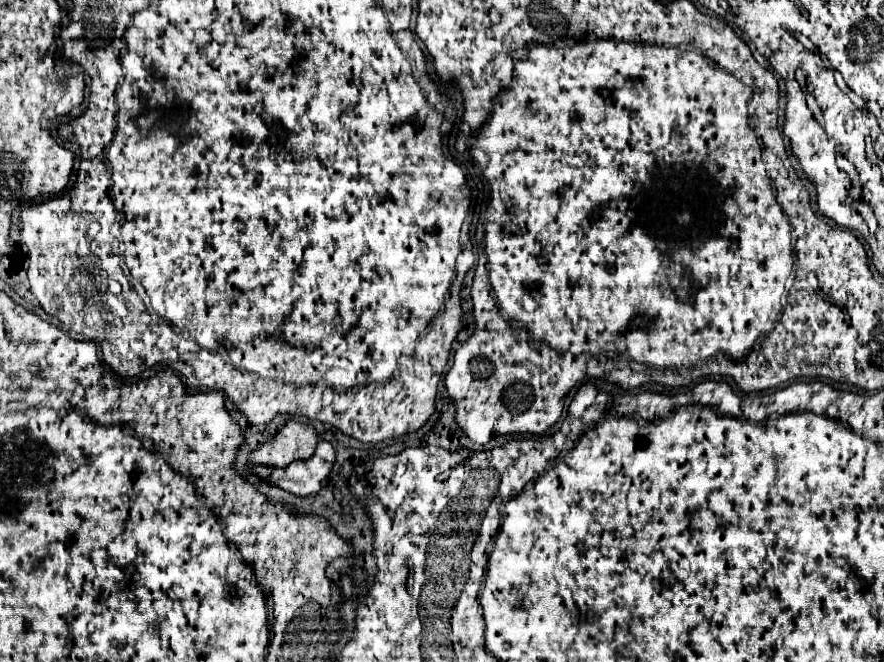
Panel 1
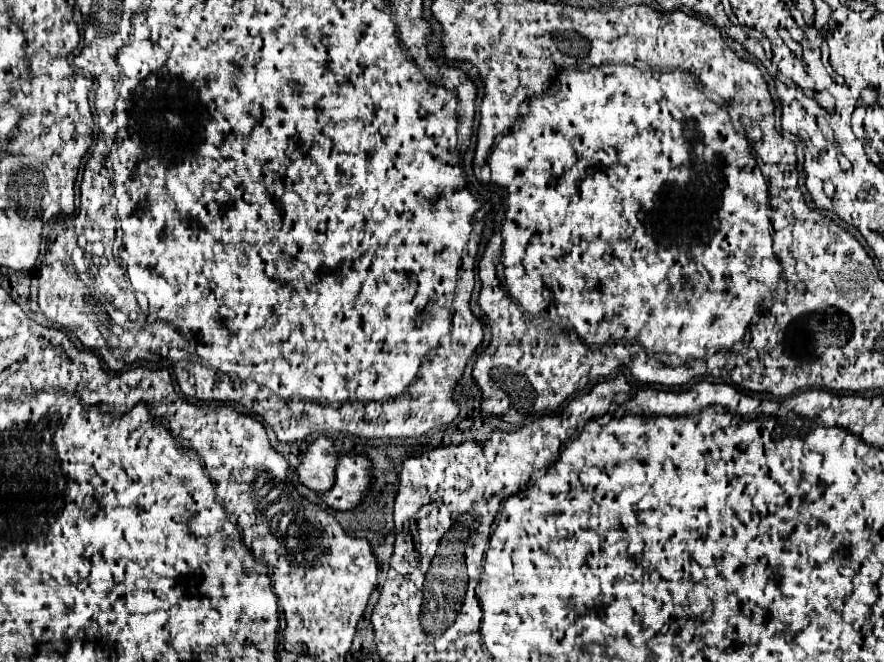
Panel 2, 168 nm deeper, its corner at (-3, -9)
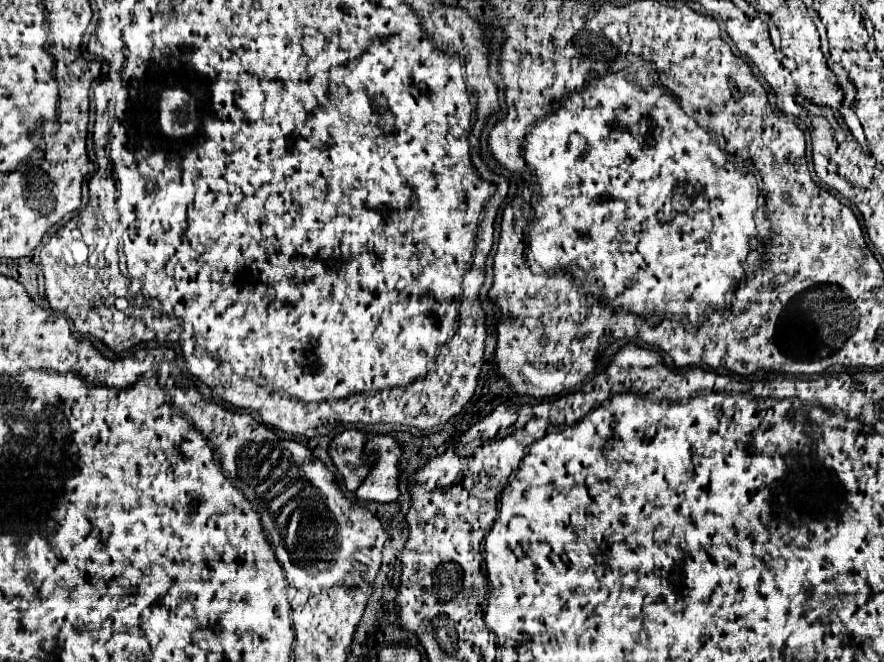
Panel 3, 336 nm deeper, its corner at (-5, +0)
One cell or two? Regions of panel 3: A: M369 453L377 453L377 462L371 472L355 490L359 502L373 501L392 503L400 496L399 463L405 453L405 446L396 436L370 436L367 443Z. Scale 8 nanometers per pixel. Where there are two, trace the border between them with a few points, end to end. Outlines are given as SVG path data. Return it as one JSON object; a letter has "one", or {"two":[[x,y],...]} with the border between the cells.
{"A":"one"}

